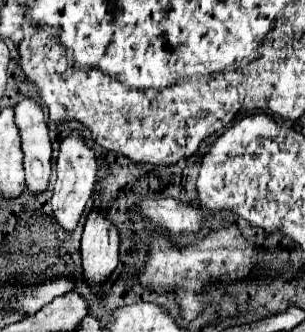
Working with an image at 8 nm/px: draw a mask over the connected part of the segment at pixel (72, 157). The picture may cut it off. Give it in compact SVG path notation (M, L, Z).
M71 131L59 149L57 157L57 181L51 197L51 209L55 215L55 221L65 229L73 231L75 225L79 223L79 217L85 211L85 205L95 189L95 179L97 179L97 157L93 149L85 143L85 137L81 131Z

